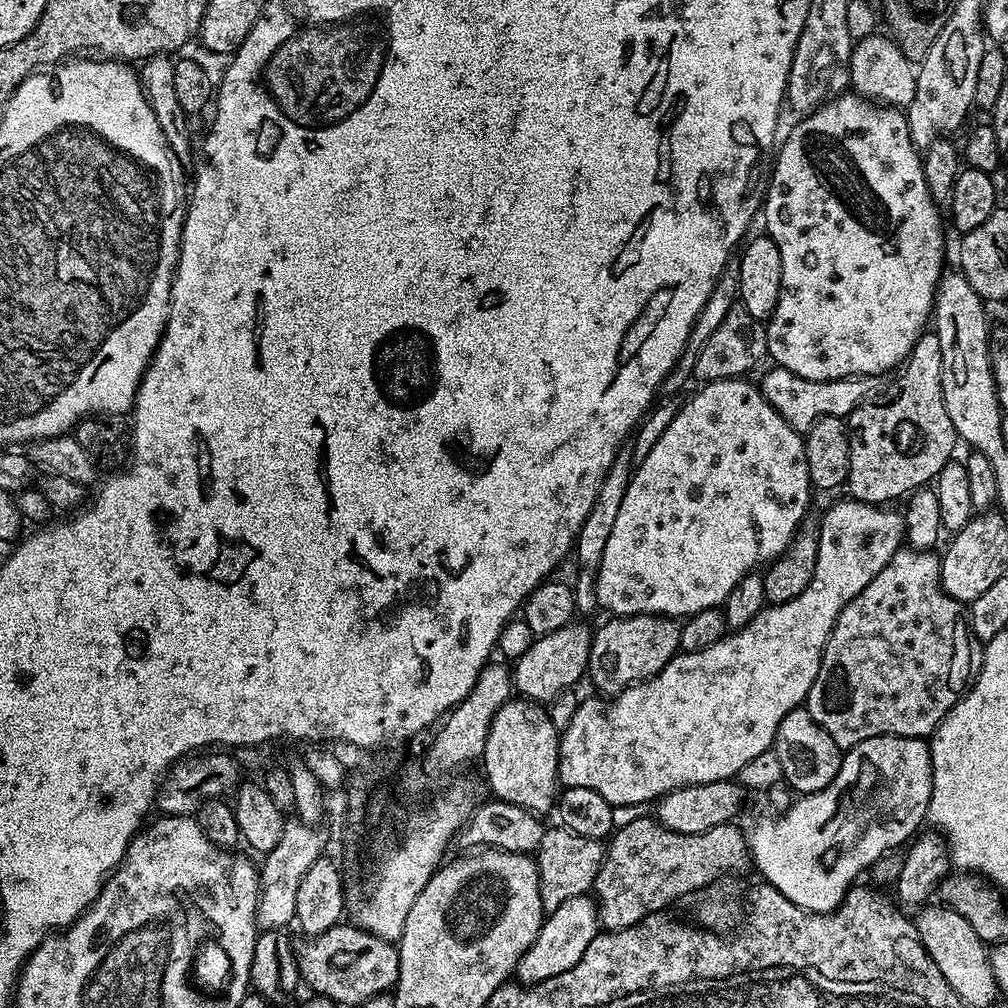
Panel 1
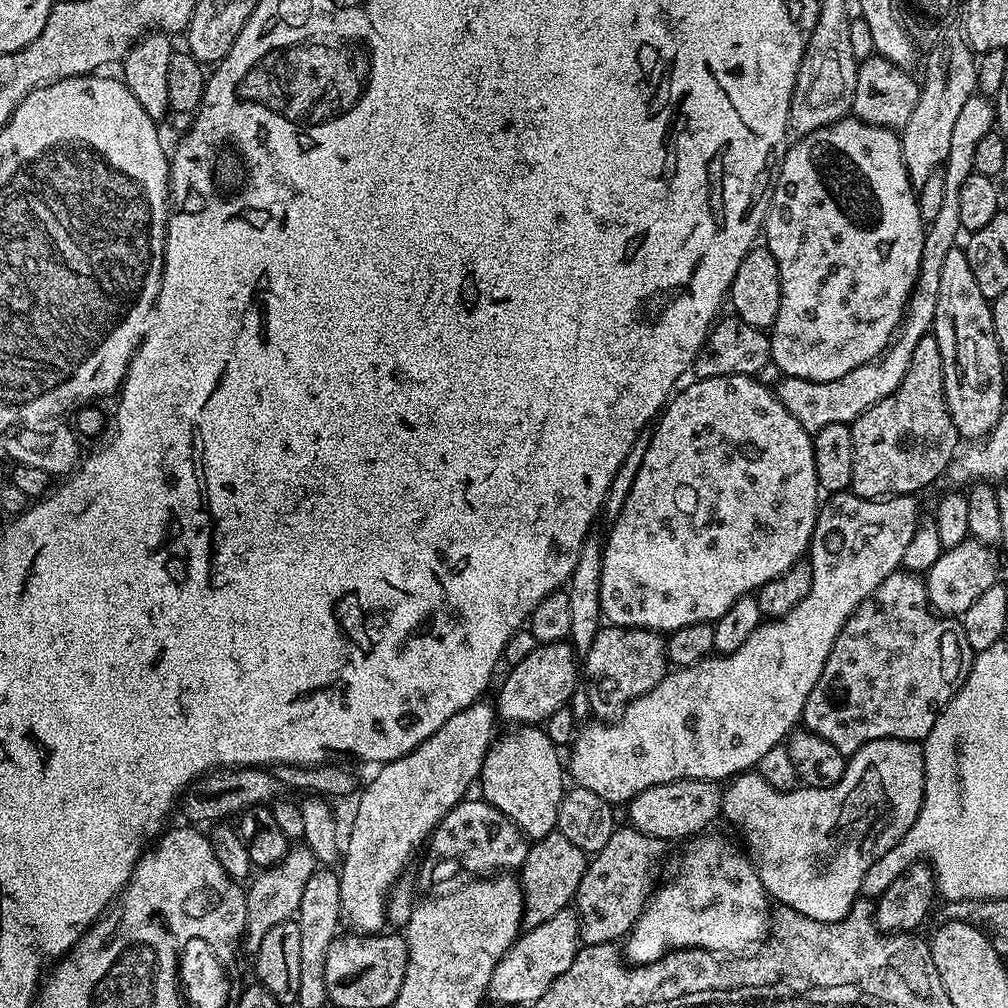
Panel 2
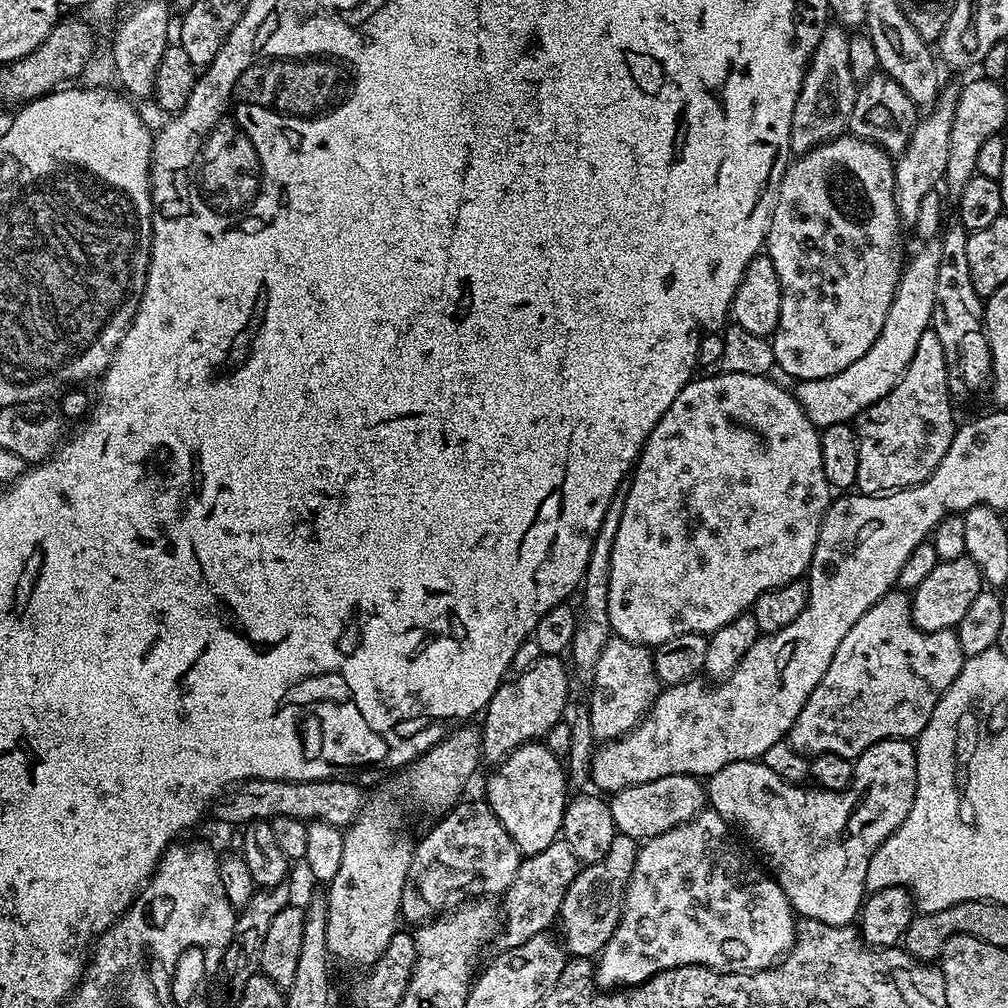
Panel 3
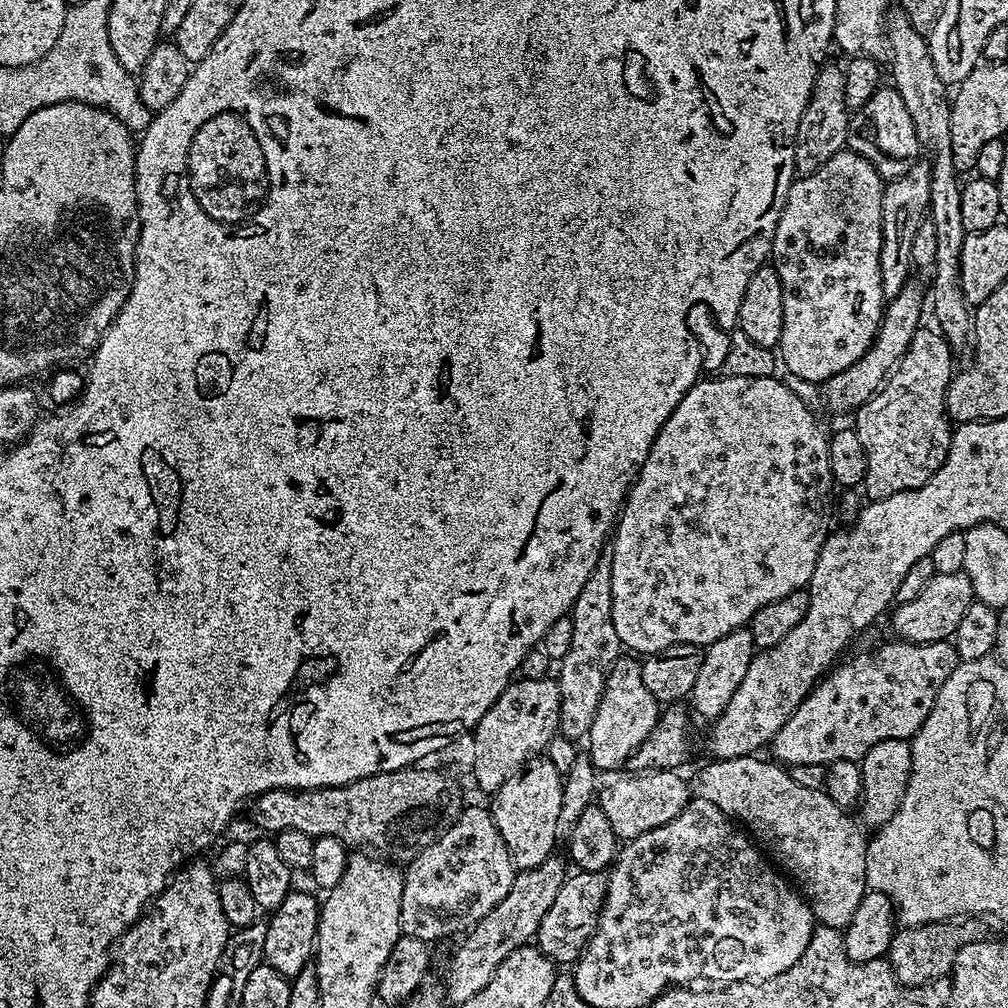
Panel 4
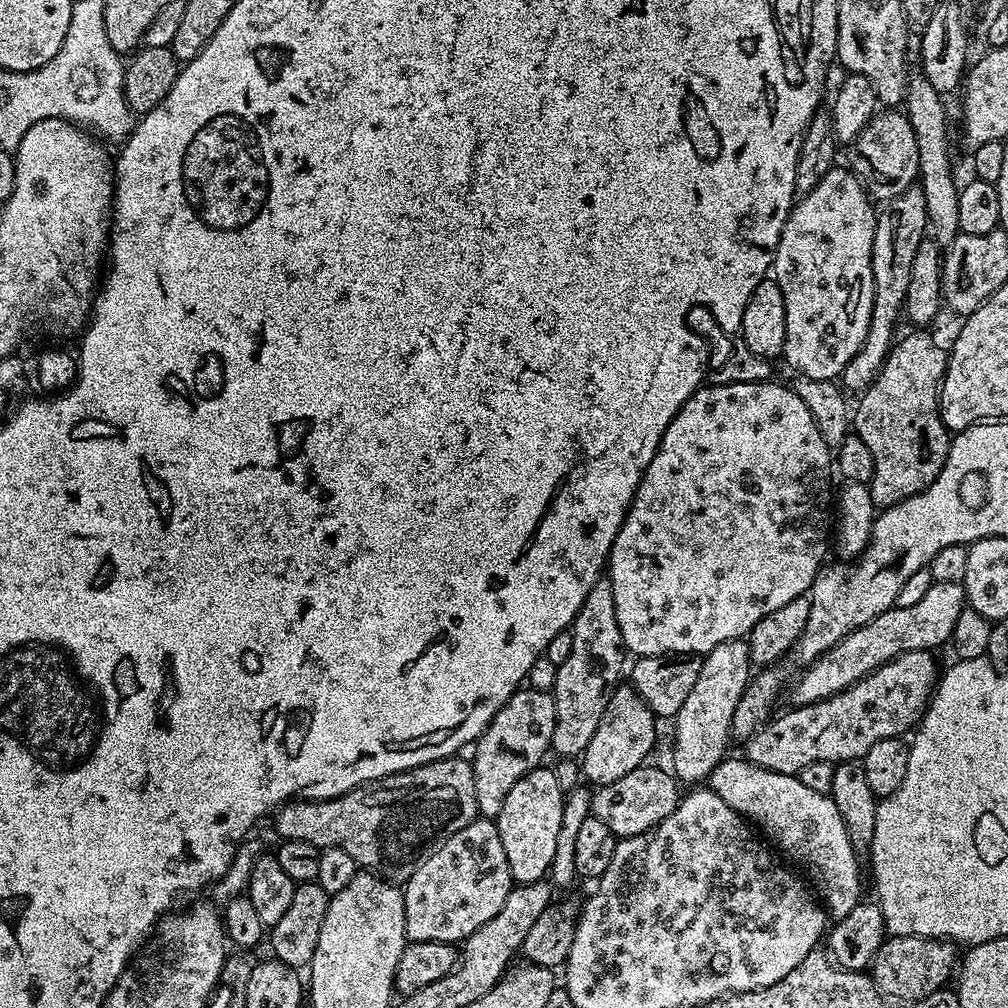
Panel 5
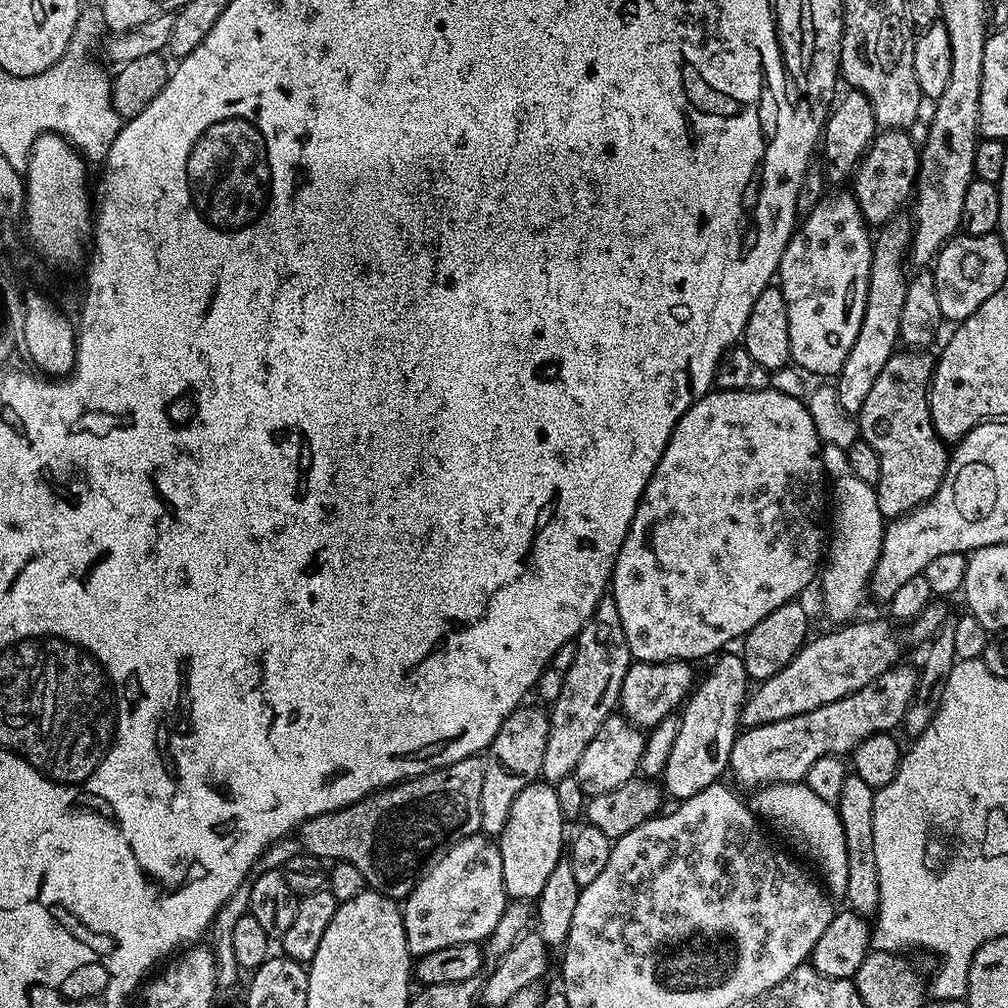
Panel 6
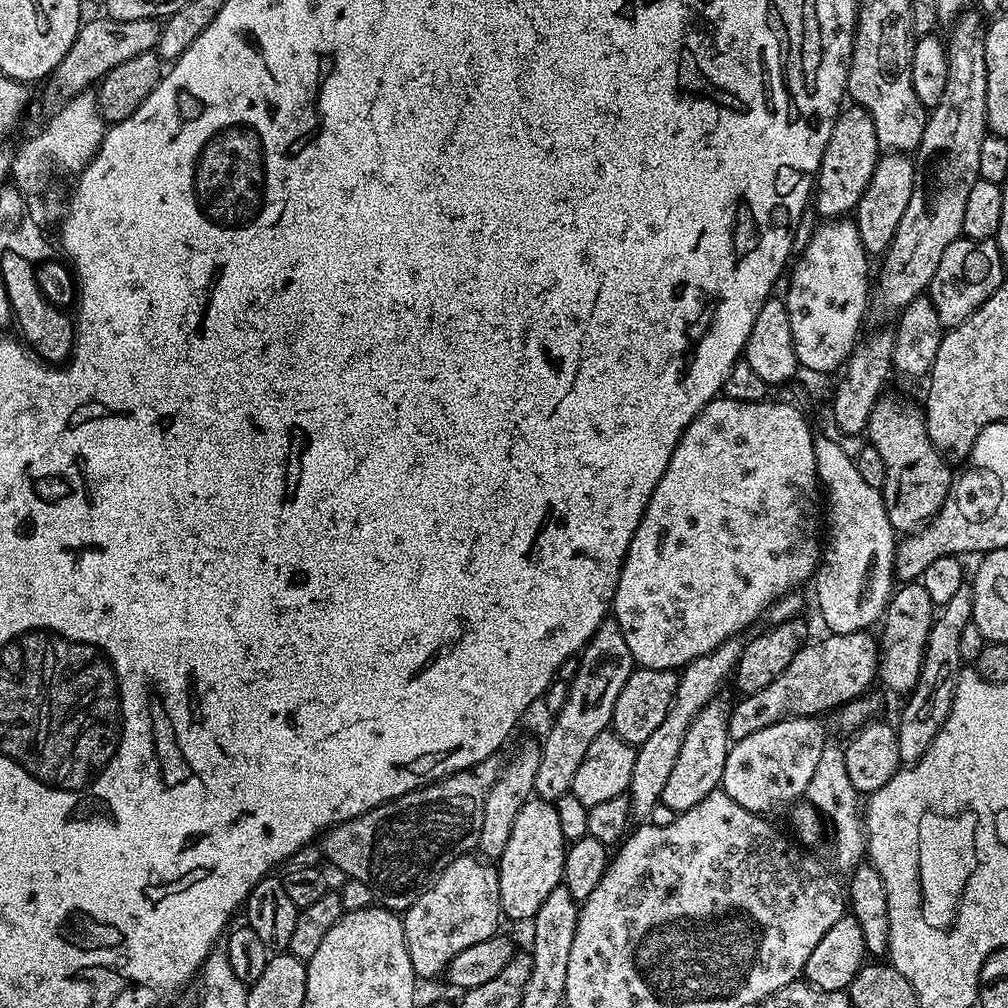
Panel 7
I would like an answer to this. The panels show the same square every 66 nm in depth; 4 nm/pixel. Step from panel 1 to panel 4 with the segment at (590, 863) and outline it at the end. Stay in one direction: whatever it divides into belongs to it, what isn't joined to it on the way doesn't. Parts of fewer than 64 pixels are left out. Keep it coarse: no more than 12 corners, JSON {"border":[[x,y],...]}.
{"border":[[553,854],[463,937],[449,1005],[474,998],[535,937],[566,879]]}

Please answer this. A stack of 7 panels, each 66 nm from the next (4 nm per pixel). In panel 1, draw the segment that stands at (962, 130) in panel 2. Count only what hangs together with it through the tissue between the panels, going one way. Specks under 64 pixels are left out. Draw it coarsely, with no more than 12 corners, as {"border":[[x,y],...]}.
{"border":[[772,366],[762,391],[803,434],[827,416],[848,417],[880,376],[802,378]]}

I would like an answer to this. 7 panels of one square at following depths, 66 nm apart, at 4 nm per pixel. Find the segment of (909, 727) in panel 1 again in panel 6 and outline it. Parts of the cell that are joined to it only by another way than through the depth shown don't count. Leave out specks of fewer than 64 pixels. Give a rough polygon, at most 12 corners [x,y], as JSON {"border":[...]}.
{"border":[[915,667],[741,731],[740,784],[794,784],[823,756],[855,753],[904,723]]}

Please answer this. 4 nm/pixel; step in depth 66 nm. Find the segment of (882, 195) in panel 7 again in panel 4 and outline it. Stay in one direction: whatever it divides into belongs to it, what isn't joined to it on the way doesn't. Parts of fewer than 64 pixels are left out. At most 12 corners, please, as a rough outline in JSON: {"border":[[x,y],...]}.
{"border":[[881,86],[851,113],[847,147],[897,180],[921,159],[902,94]]}

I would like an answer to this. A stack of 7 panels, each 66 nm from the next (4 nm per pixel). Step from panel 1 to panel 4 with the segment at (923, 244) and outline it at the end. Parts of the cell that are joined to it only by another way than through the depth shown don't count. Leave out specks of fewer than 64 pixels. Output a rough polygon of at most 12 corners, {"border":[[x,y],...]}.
{"border":[[843,150],[772,243],[778,356],[823,382],[880,329],[885,181]]}

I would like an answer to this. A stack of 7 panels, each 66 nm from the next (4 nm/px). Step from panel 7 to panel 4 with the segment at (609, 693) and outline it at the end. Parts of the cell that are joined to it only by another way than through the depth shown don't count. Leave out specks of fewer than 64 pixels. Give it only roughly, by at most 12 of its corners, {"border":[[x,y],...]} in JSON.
{"border":[[611,547],[570,613],[559,735],[585,739],[622,655]]}

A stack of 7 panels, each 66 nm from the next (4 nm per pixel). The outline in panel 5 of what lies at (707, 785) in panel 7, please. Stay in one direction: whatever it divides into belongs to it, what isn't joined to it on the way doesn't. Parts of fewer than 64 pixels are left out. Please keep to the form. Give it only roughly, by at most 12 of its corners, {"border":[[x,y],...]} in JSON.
{"border":[[748,641],[703,653],[674,717],[670,771],[696,786],[725,759],[754,665]]}

